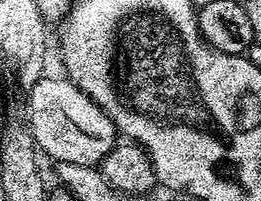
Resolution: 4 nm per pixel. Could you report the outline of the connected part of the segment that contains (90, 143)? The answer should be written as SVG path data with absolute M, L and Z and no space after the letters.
M43 76L29 90L31 135L35 146L56 163L97 166L117 144L118 134L114 122L83 93L73 82L65 77L52 79Z

